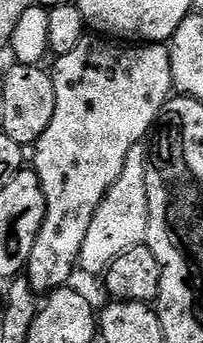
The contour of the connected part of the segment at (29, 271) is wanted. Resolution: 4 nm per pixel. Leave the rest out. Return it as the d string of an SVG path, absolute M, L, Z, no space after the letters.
M94 35L83 39L76 51L68 51L68 55L53 62L56 111L52 115L48 131L40 135L38 144L32 149L32 153L35 153L32 168L46 195L46 218L24 270L26 280L39 295L49 294L71 284L70 276L74 269L76 273L79 268L84 239L88 239L88 229L92 227L92 219L100 203L116 179L120 179L128 155L141 146L138 144L145 139L146 132L149 129L151 132L157 126L158 117L172 96L174 80L169 48L162 43L138 43L133 46L135 49L125 49L124 46L126 45Z

